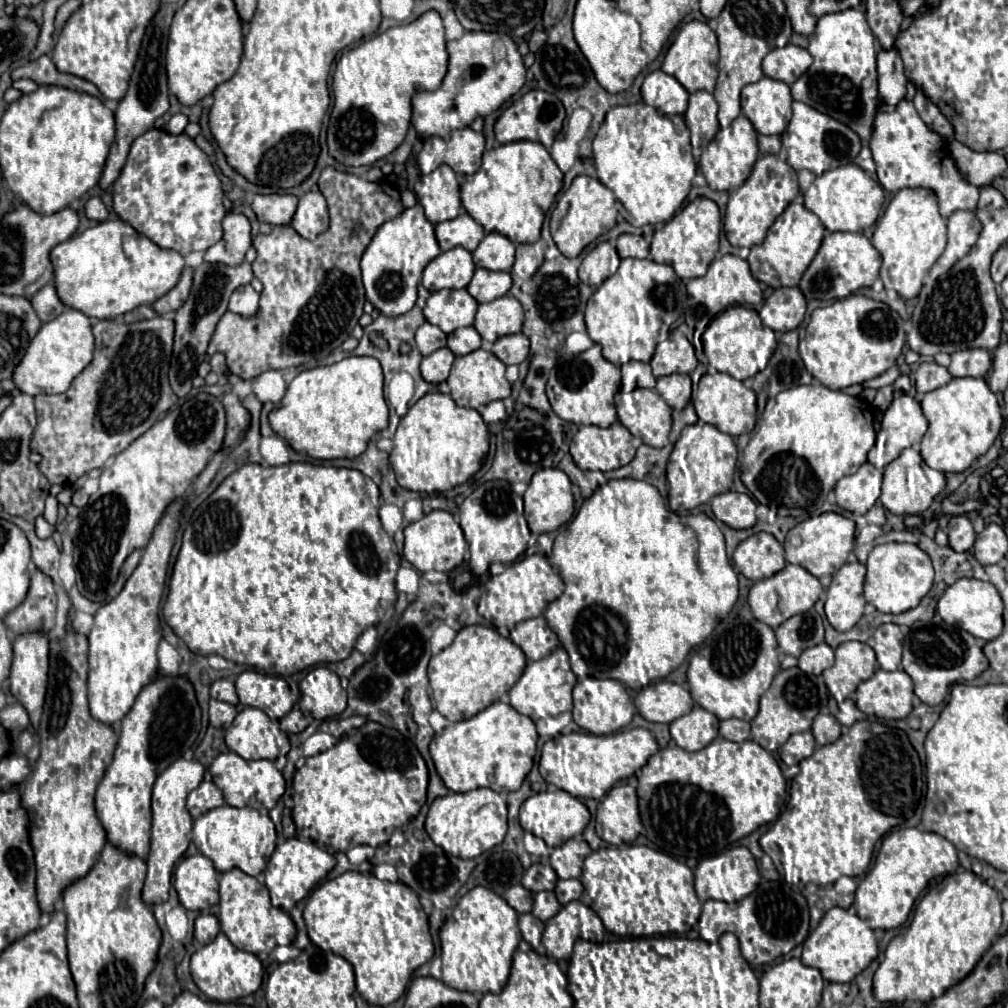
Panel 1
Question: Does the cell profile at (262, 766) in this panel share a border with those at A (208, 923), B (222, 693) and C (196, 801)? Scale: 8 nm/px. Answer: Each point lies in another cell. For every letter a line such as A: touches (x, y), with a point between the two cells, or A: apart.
A: apart
B: apart
C: touches (219, 789)

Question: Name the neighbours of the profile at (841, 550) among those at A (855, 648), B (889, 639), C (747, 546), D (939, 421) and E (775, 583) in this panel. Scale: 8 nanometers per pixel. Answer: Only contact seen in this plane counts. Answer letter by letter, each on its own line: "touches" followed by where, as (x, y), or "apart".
A: apart
B: apart
C: touches (784, 553)
D: apart
E: touches (805, 569)

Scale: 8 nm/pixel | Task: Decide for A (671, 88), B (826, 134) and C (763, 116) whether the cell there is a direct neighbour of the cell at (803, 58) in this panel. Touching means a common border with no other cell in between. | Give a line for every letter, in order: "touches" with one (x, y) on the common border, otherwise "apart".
A: apart
B: apart
C: touches (777, 80)

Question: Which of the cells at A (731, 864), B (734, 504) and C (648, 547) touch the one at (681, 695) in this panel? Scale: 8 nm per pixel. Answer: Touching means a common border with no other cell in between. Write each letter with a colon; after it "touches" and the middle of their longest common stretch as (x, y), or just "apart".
A: apart
B: apart
C: touches (649, 683)

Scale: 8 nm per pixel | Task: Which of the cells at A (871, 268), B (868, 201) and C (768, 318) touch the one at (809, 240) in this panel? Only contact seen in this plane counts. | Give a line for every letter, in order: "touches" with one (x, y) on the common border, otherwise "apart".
A: touches (811, 259)
B: touches (815, 214)
C: touches (786, 286)

